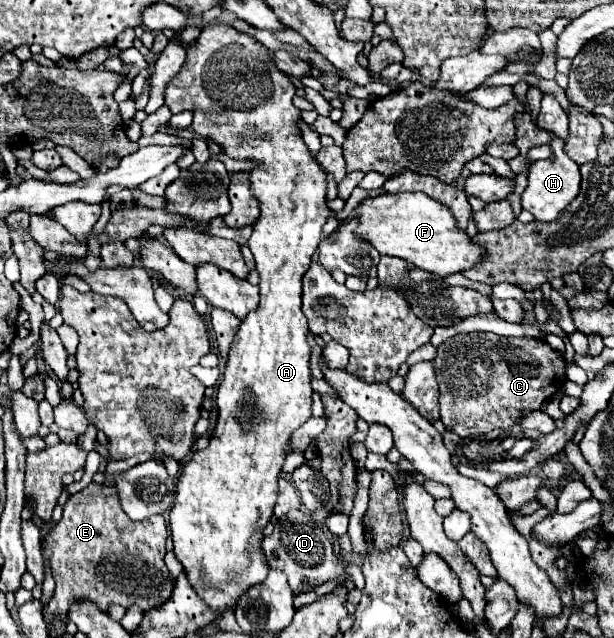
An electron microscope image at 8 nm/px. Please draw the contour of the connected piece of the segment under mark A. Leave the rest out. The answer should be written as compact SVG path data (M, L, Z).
M210 22L202 28L200 36L196 42L192 42L188 46L188 60L186 60L186 66L180 74L176 74L176 78L172 78L172 82L168 82L166 86L166 92L164 92L164 106L170 108L172 114L178 114L178 112L184 112L184 110L190 110L194 114L194 120L190 124L190 128L200 134L202 138L212 138L216 144L222 146L222 152L236 158L236 160L244 160L244 158L250 158L250 160L256 160L258 162L258 168L252 170L250 174L250 182L252 182L252 192L254 196L260 200L260 218L256 220L254 224L254 232L248 240L248 246L254 254L254 260L256 260L256 270L260 274L260 306L250 312L244 322L240 324L240 330L232 342L232 348L230 348L230 354L228 354L228 362L226 362L226 372L224 372L224 378L218 386L218 392L216 392L216 412L218 412L218 418L216 418L216 426L210 434L210 444L208 448L204 450L196 450L190 460L184 464L182 472L180 472L180 478L178 478L178 494L176 494L176 504L174 508L170 510L170 528L172 528L172 540L174 540L174 552L178 556L178 560L182 562L184 566L184 572L188 574L188 580L192 584L192 588L196 590L196 594L214 610L226 610L226 608L234 608L240 594L244 594L244 590L264 582L266 574L268 574L268 564L266 564L266 558L264 558L264 552L262 552L262 530L264 526L270 522L272 518L272 508L274 508L274 502L276 502L276 494L278 494L278 476L280 476L280 470L282 470L282 464L284 464L284 454L286 454L286 446L290 442L290 436L296 428L300 428L310 416L312 416L312 388L310 388L310 346L306 342L306 334L310 332L308 326L306 326L306 316L302 314L300 310L300 296L302 296L302 276L306 274L310 262L312 262L312 256L314 252L318 250L318 244L322 240L322 226L326 224L328 216L330 216L330 210L326 206L326 174L322 172L322 168L314 162L314 158L310 156L302 136L300 136L300 130L296 126L296 122L300 120L300 110L292 104L292 98L296 94L296 88L292 86L292 82L288 80L286 74L282 74L274 62L270 60L270 56L266 54L266 48L256 42L252 36L248 34L240 34L236 32L232 26L228 24L222 24L222 22Z

